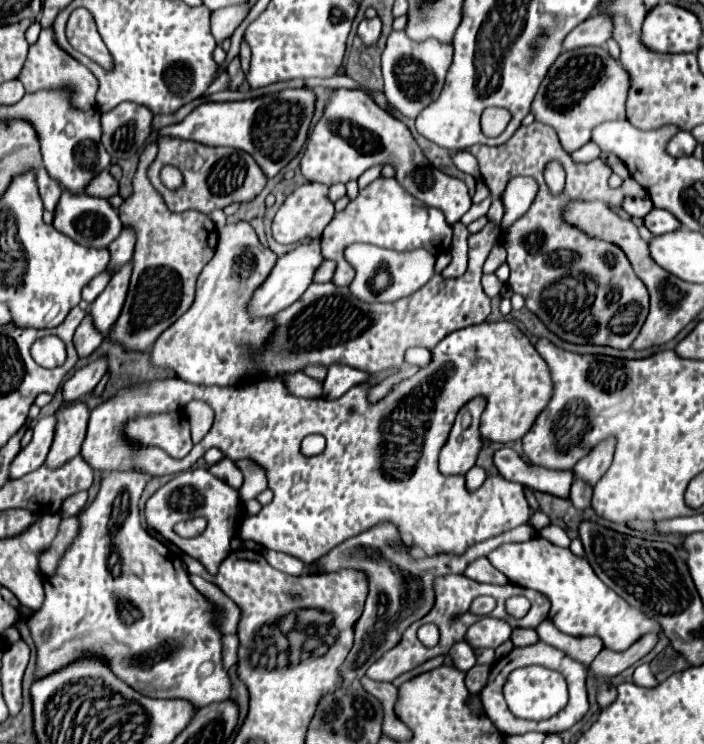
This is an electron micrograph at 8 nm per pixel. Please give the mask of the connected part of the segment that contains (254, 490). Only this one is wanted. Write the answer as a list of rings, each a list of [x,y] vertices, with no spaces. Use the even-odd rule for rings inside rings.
[[[238,460],[236,466],[244,474],[244,484],[240,488],[240,496],[244,502],[248,502],[250,498],[256,498],[260,492],[264,492],[268,488],[266,472],[254,460]]]

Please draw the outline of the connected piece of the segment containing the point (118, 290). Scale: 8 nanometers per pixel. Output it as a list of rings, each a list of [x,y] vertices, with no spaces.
[[[128,262],[124,270],[116,272],[116,276],[110,278],[104,292],[90,304],[92,324],[98,332],[102,332],[102,330],[108,332],[108,328],[116,322],[116,316],[120,314],[120,308],[124,304],[124,296],[128,290],[130,272],[132,272],[132,264]]]

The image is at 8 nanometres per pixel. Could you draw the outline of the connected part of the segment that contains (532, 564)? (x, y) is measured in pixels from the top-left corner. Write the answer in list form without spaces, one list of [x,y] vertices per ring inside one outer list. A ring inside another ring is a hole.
[[[540,536],[530,538],[528,542],[520,542],[520,544],[502,544],[500,548],[496,548],[494,552],[488,554],[488,560],[502,572],[506,574],[506,578],[512,584],[518,586],[526,586],[532,588],[540,594],[544,594],[550,600],[550,612],[548,618],[552,620],[552,624],[560,630],[571,636],[591,636],[596,635],[602,642],[604,648],[608,650],[626,650],[630,648],[638,638],[654,632],[660,634],[662,628],[656,620],[644,616],[644,612],[640,612],[638,608],[632,608],[624,598],[616,596],[616,592],[612,592],[606,584],[602,584],[602,580],[594,574],[592,566],[588,564],[586,558],[580,558],[576,554],[572,554],[568,548],[560,548]]]

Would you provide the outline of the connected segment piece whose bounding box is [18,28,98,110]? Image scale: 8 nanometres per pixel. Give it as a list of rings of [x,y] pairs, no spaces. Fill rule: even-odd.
[[[52,28],[42,30],[38,42],[30,46],[26,64],[24,64],[18,80],[24,84],[26,94],[34,94],[38,90],[66,90],[70,94],[70,104],[76,110],[90,110],[94,106],[94,94],[98,90],[96,76],[86,66],[82,66],[74,58],[70,58],[64,50],[56,48]]]

